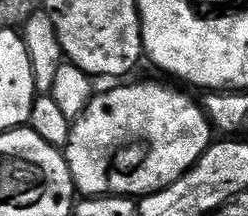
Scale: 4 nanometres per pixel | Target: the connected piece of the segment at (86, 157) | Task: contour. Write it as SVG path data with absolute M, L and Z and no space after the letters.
M134 82L131 86L118 84L115 90L95 93L88 108L73 123L70 143L64 148L66 163L74 177L77 193L82 196L124 194L145 196L171 186L198 165L200 156L212 144L212 127L206 111L186 94L169 90L158 82Z

